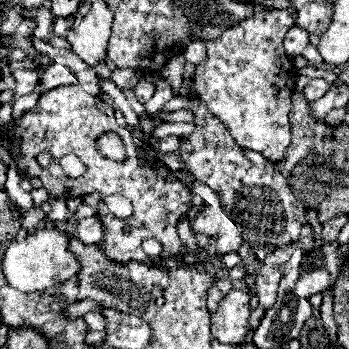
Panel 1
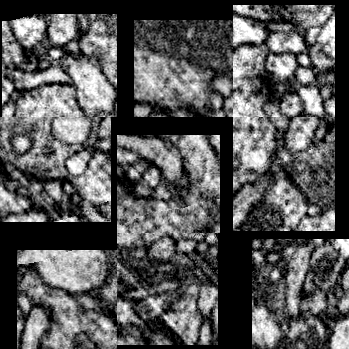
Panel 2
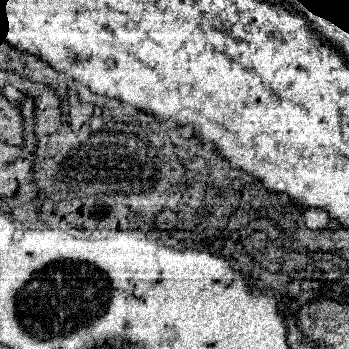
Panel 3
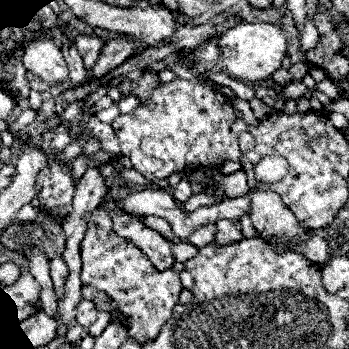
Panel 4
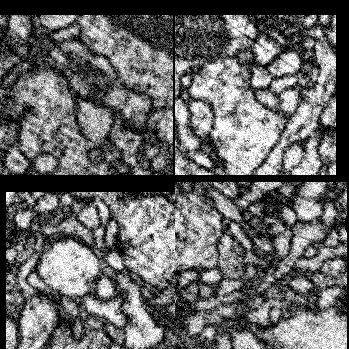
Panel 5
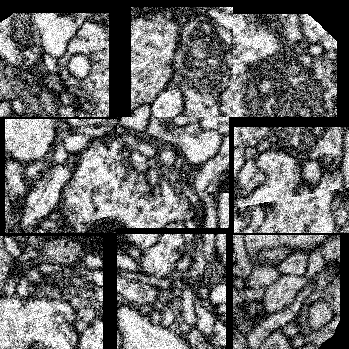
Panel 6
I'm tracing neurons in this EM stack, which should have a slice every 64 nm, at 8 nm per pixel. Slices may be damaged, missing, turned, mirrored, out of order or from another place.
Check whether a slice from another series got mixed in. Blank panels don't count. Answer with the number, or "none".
3

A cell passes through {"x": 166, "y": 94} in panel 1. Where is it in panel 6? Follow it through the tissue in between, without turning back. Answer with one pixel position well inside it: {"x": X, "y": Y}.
{"x": 197, "y": 147}

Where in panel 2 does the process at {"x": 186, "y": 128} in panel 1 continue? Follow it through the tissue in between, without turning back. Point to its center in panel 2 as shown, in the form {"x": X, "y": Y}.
{"x": 136, "y": 172}

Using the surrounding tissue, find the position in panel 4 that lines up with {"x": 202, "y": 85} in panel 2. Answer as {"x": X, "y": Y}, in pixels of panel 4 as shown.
{"x": 208, "y": 285}

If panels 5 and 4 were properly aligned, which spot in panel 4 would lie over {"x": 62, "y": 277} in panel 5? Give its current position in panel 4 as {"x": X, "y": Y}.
{"x": 255, "y": 42}

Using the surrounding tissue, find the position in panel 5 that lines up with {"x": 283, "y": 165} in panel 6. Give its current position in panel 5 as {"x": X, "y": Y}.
{"x": 215, "y": 74}

